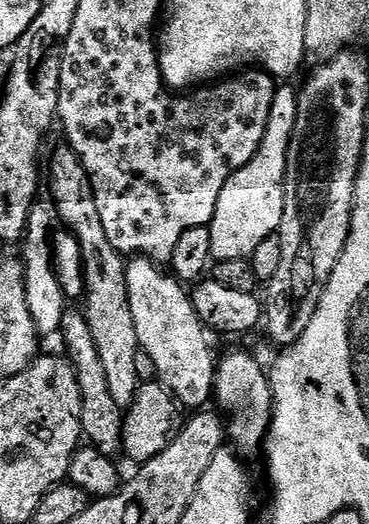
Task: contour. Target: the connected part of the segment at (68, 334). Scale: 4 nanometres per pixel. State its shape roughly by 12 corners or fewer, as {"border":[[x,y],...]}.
{"border":[[68,312],[61,335],[83,395],[86,440],[123,448],[125,409],[113,399],[86,316]]}

